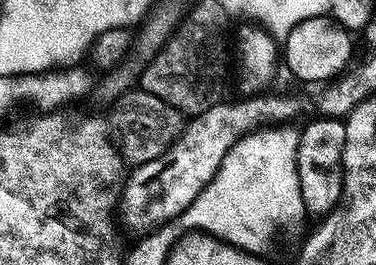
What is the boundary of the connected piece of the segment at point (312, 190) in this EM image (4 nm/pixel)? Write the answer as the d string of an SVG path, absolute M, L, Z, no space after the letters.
M315 117L299 131L297 181L301 185L303 210L308 216L328 215L343 195L343 150L345 122L339 117Z

